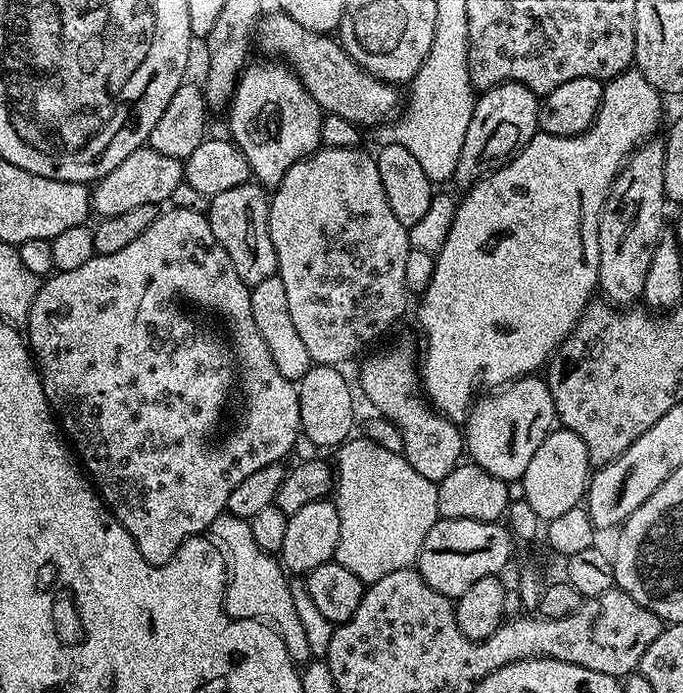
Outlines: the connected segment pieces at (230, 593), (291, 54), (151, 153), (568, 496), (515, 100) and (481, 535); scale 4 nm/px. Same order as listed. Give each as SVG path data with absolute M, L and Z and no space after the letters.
M221 514L214 525L214 539L222 550L228 571L228 581L224 587L226 614L235 620L261 620L269 624L275 632L280 633L286 654L290 654L297 666L304 666L312 656L312 640L296 609L296 600L292 597L283 563L273 553L258 547L252 537L251 523L237 516Z
M279 10L265 15L258 25L258 42L265 52L265 57L289 65L302 82L302 86L318 102L320 111L342 118L348 124L354 124L361 129L375 129L385 122L391 121L397 115L402 104L402 96L397 85L386 84L383 80L374 78L362 66L358 66L346 54L339 39L331 35L306 30L306 26L298 26L294 18Z
M145 146L134 150L134 154L130 154L130 158L124 159L119 166L114 166L110 174L95 181L91 189L92 212L103 218L123 214L126 210L135 210L138 206L160 206L163 205L163 200L170 199L183 184L184 161L158 154L158 150Z
M560 426L549 434L542 446L538 446L534 458L530 458L530 466L526 466L526 474L522 481L522 498L530 502L540 521L547 522L559 518L565 510L581 507L588 491L589 479L590 461L586 442L582 442L578 434Z
M499 84L483 89L476 97L474 114L466 130L466 142L462 142L462 154L458 154L455 183L460 183L461 189L467 190L517 156L538 131L538 113L540 100L525 84Z
M441 517L426 534L416 566L428 585L454 600L478 579L500 576L512 556L512 544L514 537L503 523Z

